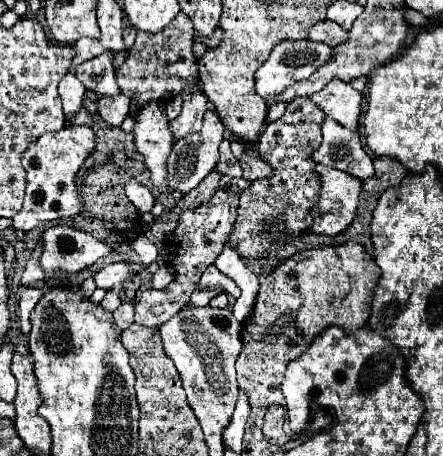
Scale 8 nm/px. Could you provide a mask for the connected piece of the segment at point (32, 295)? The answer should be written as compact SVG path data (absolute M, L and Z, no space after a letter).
M29 287L23 291L21 295L21 301L19 301L19 323L21 323L21 331L27 335L31 331L31 321L29 321L29 315L31 311L35 309L35 305L39 303L39 299L45 295L43 289L37 289L37 287Z

